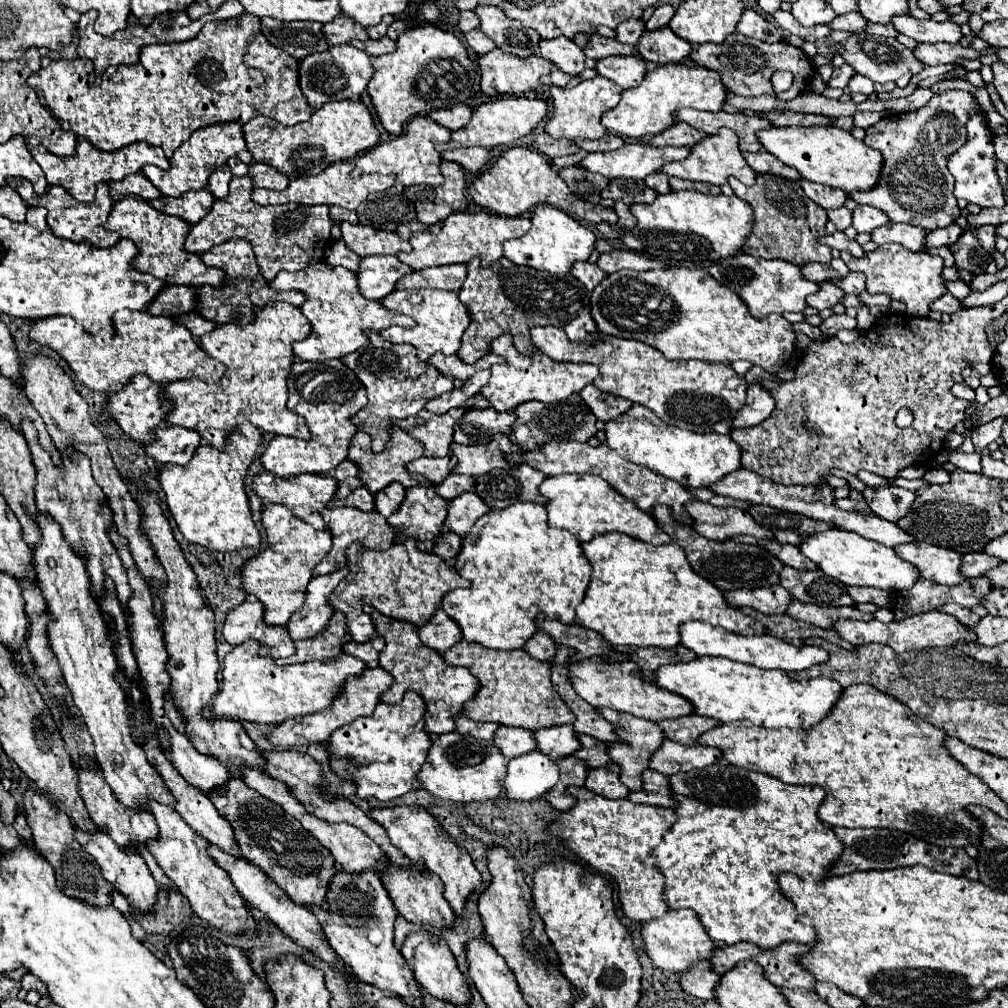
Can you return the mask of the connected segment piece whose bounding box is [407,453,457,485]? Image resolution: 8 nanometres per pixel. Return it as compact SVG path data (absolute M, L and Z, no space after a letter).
M449 453L443 459L435 459L435 457L419 457L415 461L411 461L407 465L407 469L411 473L419 473L423 477L427 477L429 481L433 481L435 485L439 485L447 475L453 473L453 469L457 467L457 459L453 453Z

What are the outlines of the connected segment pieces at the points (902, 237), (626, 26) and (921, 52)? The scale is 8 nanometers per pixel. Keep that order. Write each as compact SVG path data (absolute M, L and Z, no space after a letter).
M889 223L871 233L877 245L883 243L901 243L909 251L925 251L927 249L927 229L909 223Z
M633 19L633 21L623 21L617 29L615 29L615 39L621 41L621 43L631 43L635 45L639 41L639 37L643 35L645 27L639 19Z
M919 43L915 49L917 57L925 61L925 65L941 65L941 63L955 63L959 59L979 59L981 55L995 55L997 49L983 49L975 51L969 47L963 47L959 43Z

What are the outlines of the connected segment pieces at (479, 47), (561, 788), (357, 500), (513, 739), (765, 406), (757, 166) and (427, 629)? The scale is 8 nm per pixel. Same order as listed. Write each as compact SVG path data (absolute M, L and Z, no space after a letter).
M473 29L473 31L465 33L465 43L469 47L473 47L479 55L485 55L485 53L489 53L489 51L493 51L497 47L495 41L489 41L489 37L479 29Z
M557 783L549 795L545 795L545 799L555 807L555 809L561 809L561 811L569 811L575 803L577 803L577 797L571 795L567 791L567 785L561 785Z
M367 487L355 489L355 493L351 493L345 499L333 499L329 505L329 509L333 507L357 507L361 511L375 511L375 497L369 493Z
M501 727L501 731L495 733L493 743L501 749L501 753L505 753L505 757L511 759L537 749L537 741L533 735L533 731L523 727Z
M751 383L745 407L741 407L741 413L737 415L737 421L733 423L733 427L759 425L771 415L773 409L775 409L775 401L773 401L771 393L763 385Z
M759 151L759 153L745 153L747 163L751 165L751 169L755 169L757 173L769 173L769 175L779 175L791 181L801 181L801 173L789 165L783 165L775 155L771 155L769 151Z
M439 609L433 615L433 621L429 621L429 625L423 625L419 629L419 637L423 645L439 653L445 653L447 649L451 649L453 645L457 645L463 639L459 625L451 617L447 617L443 609Z

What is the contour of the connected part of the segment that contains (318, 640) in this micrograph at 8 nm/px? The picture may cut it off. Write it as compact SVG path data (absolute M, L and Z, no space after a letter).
M335 613L329 621L329 627L313 637L313 639L305 639L297 643L297 653L293 657L287 659L279 659L279 665L291 665L291 663L307 663L307 661L327 661L333 659L337 655L343 653L343 645L353 641L349 629L347 629L347 621L345 621L345 613Z

